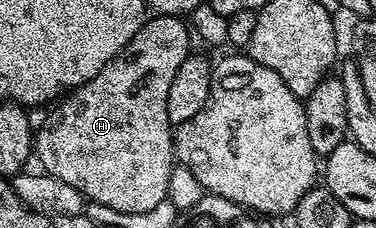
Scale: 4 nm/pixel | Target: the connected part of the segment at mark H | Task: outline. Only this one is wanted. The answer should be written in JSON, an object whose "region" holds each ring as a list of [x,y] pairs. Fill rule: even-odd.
{"region":[[[159,16],[143,24],[123,52],[119,52],[99,76],[87,80],[64,101],[54,105],[46,113],[45,123],[36,127],[35,158],[41,161],[40,169],[63,180],[63,184],[71,184],[82,198],[115,208],[115,212],[147,212],[155,208],[155,204],[166,201],[167,184],[175,165],[174,131],[167,116],[167,94],[180,64],[191,54],[189,38],[191,40],[190,27],[177,16]]]}

